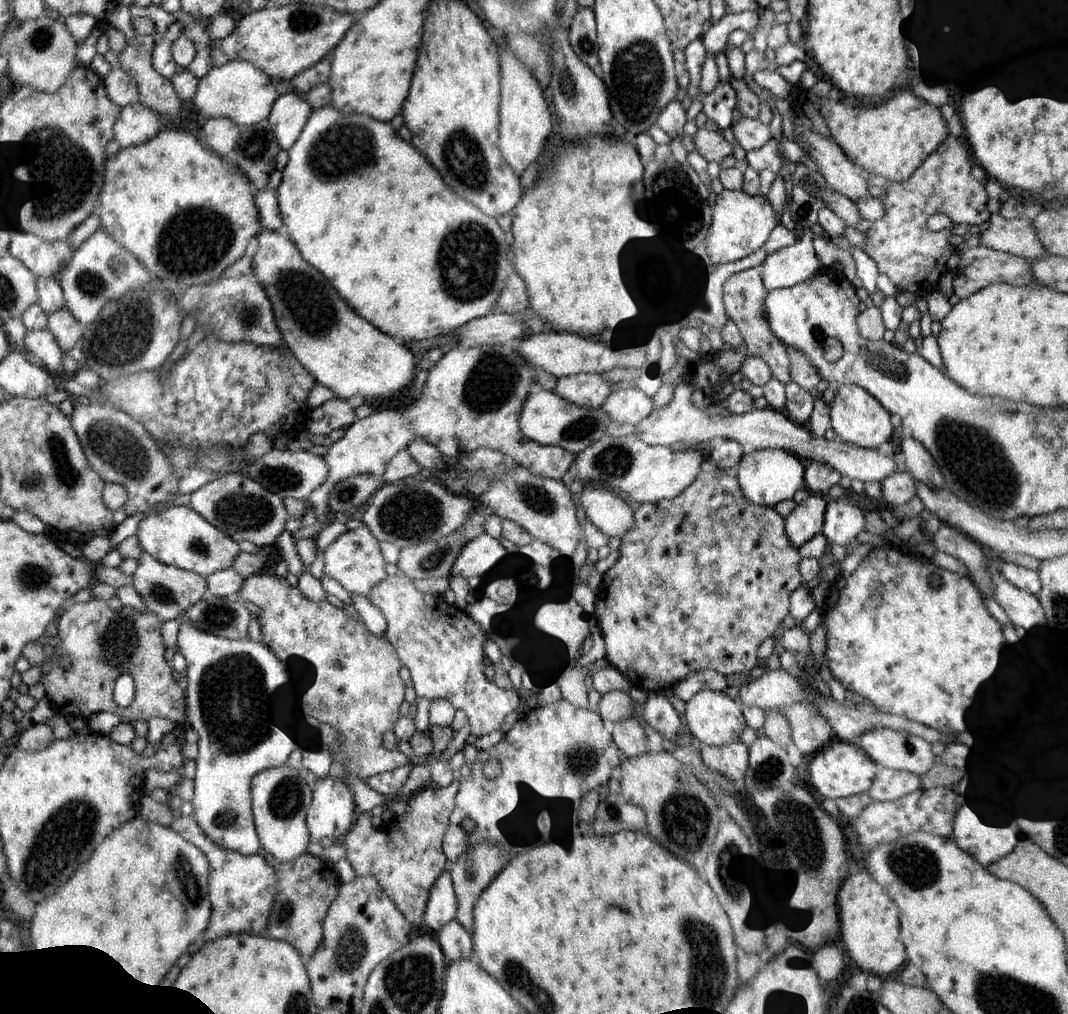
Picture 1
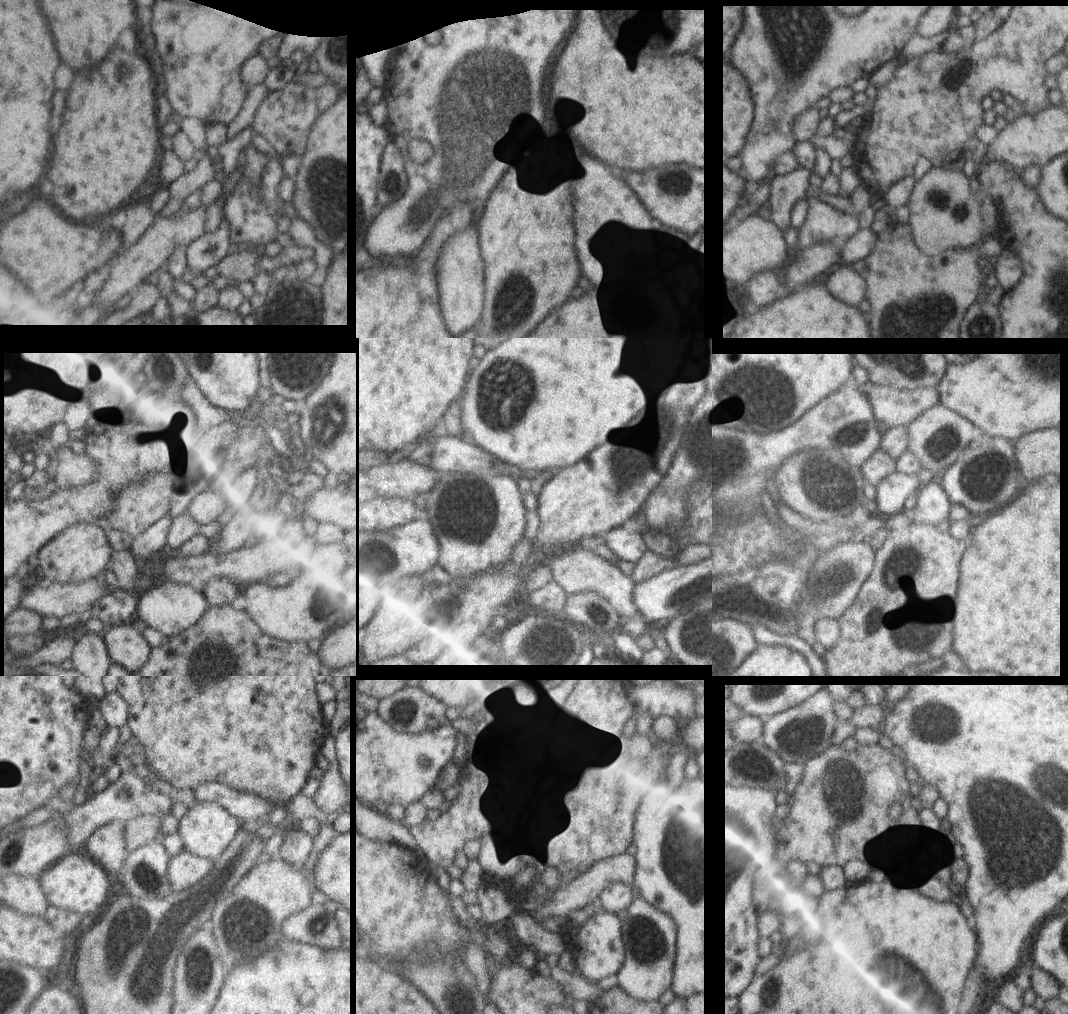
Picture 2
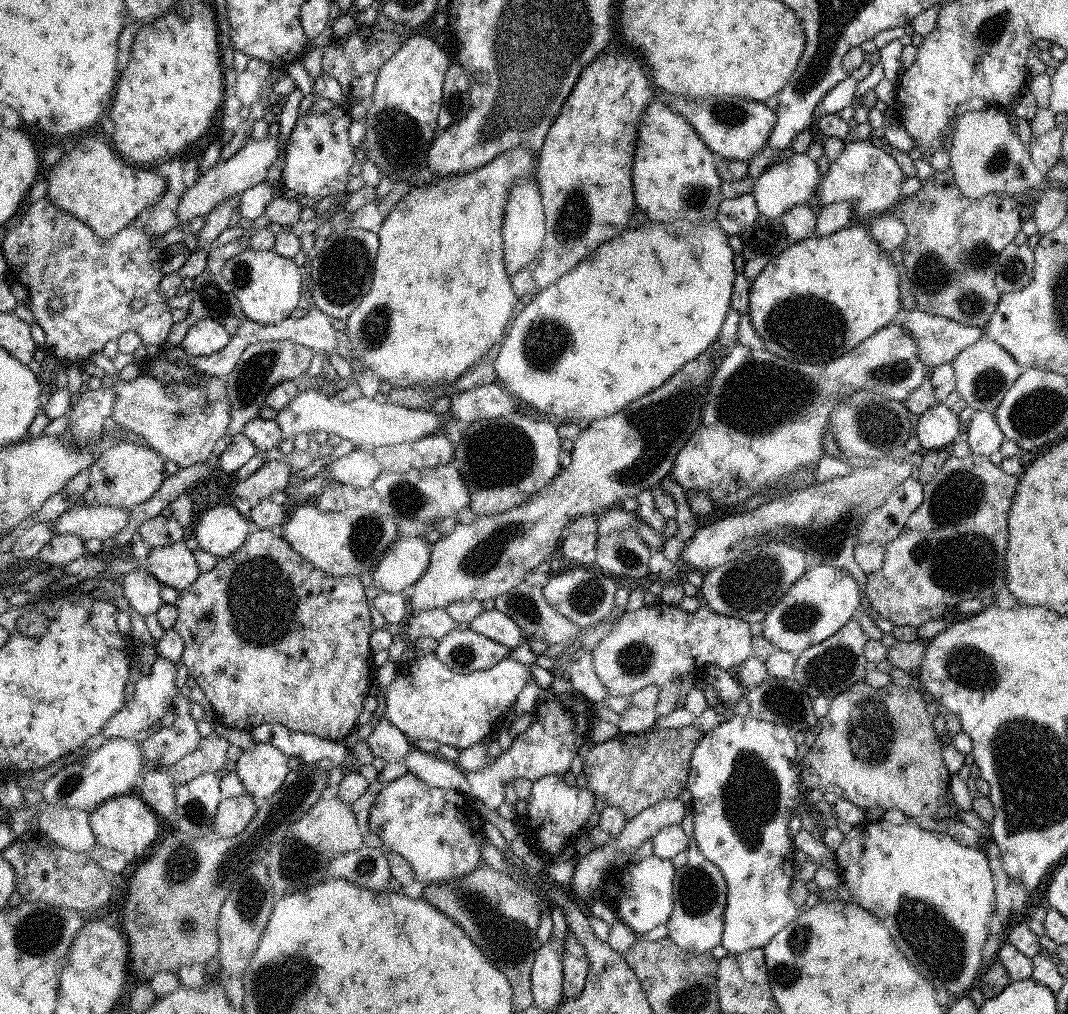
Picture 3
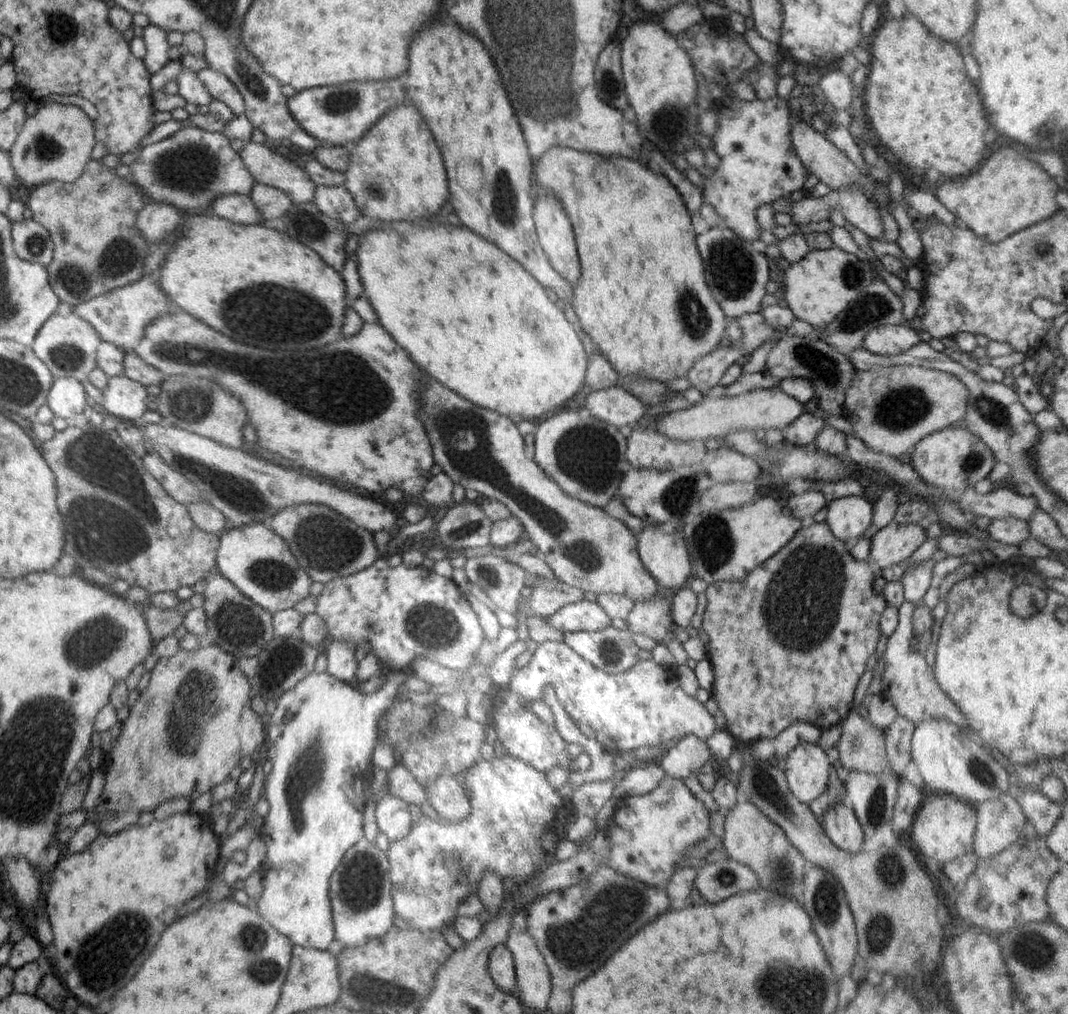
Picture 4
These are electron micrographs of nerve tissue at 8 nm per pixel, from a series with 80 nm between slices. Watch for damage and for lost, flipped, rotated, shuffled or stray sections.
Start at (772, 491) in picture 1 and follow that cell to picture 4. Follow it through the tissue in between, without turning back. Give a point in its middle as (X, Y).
(852, 516)

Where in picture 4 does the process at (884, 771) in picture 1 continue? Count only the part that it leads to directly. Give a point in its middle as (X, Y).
(997, 825)

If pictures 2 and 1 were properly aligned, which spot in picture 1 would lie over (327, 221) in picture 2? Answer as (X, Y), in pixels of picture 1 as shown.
(640, 103)

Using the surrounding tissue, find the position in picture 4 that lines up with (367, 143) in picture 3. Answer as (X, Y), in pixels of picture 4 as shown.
(710, 137)

